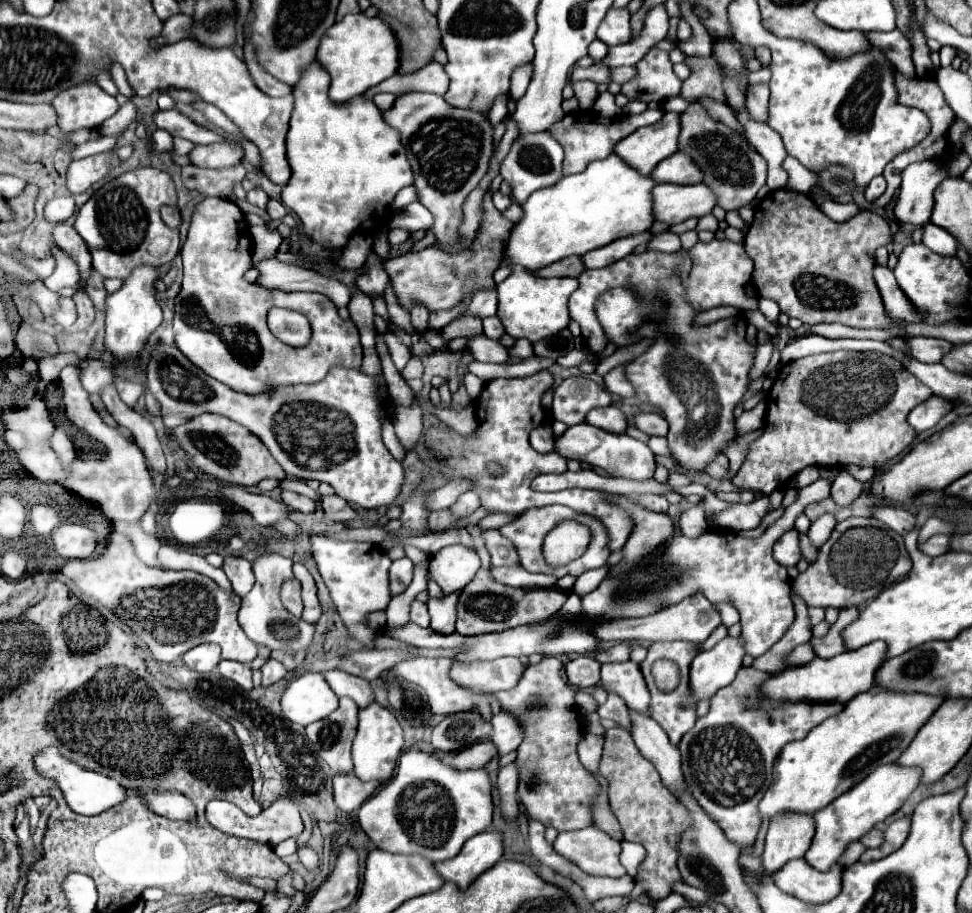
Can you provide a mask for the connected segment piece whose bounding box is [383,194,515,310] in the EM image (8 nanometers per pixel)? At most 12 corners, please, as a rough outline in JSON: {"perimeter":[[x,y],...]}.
{"perimeter":[[495,210],[471,248],[383,262],[403,308],[453,308],[495,286],[515,224]]}

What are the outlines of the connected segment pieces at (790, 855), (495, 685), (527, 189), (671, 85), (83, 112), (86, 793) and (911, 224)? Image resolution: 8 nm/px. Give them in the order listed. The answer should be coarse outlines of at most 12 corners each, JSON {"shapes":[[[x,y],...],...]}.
{"shapes":[[[813,816],[771,820],[761,856],[769,872],[803,858]],[[519,658],[453,662],[449,676],[475,694],[513,688]],[[549,132],[513,142],[501,176],[515,202],[563,178]],[[651,48],[621,86],[629,100],[679,96],[669,54]],[[95,82],[59,92],[63,132],[95,130],[119,110]],[[59,748],[35,754],[35,770],[77,814],[101,814],[127,790],[81,768]],[[935,160],[911,164],[893,208],[903,232],[929,222],[945,178]]]}

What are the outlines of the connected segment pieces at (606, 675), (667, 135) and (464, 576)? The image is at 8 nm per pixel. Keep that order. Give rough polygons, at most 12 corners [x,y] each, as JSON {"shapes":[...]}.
{"shapes":[[[639,664],[601,666],[601,686],[629,710],[649,714],[651,696]],[[665,112],[635,130],[615,154],[641,174],[677,152],[681,120]],[[447,546],[431,558],[443,594],[461,592],[479,570],[479,556]]]}

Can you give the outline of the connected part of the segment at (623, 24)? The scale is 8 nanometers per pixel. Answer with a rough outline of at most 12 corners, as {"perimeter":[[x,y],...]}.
{"perimeter":[[611,8],[597,38],[607,46],[627,44],[631,24],[627,8]]}

